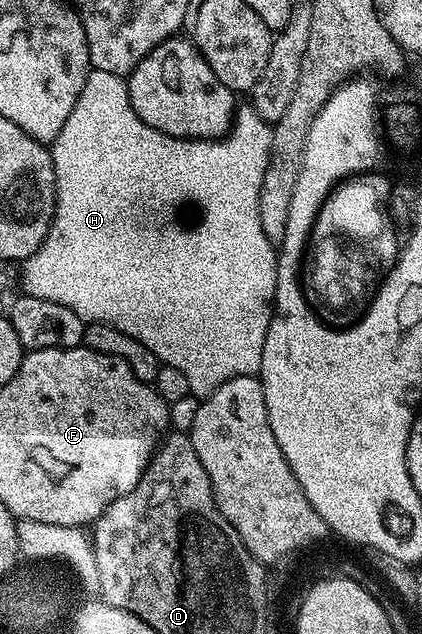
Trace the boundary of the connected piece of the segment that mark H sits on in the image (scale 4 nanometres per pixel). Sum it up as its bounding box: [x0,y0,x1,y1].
[20,68,278,399]

